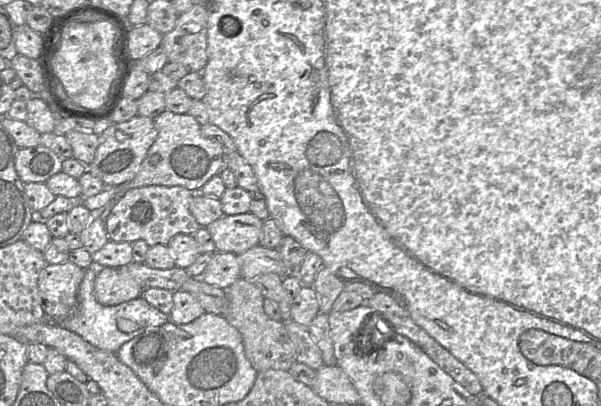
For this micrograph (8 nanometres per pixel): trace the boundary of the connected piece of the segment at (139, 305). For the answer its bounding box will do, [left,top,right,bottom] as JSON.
[53,267,169,353]

